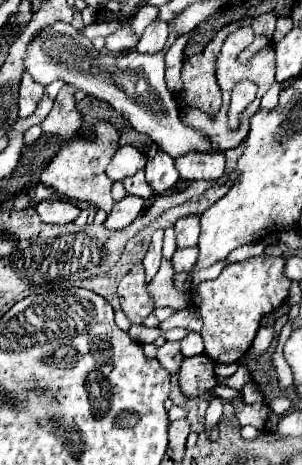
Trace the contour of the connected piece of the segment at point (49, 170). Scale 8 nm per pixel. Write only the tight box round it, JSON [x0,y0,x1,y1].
[40,122,118,212]

